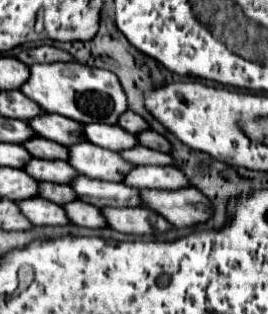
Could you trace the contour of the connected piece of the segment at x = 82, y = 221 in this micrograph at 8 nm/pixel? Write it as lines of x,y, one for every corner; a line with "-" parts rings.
71,201
67,205
63,205
67,209
67,217
79,225
79,227
89,227
89,229
103,229
107,227
107,219
103,217
99,207
93,207
85,201

